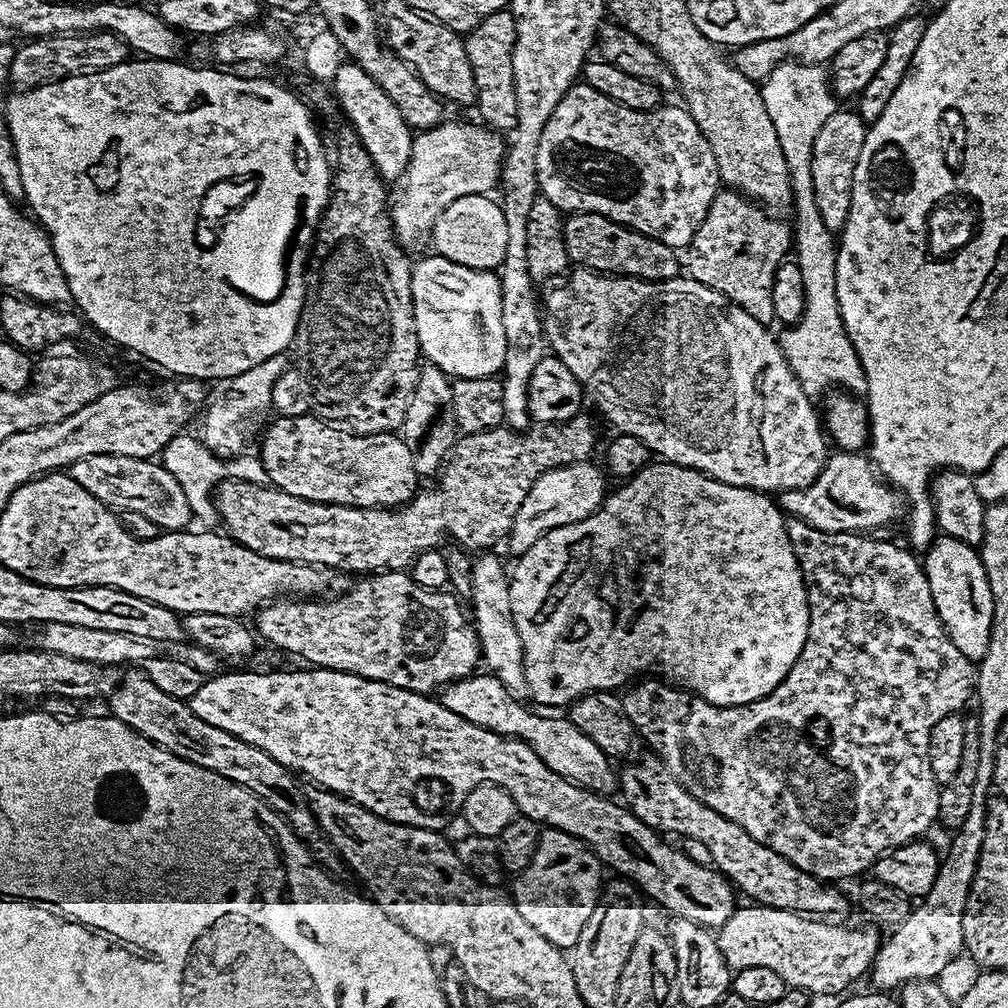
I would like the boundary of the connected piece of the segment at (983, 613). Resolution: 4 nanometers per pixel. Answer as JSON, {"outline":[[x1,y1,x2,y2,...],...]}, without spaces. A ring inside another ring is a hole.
{"outline":[[941,535,928,545,922,556,922,563,934,606,938,610,938,618,950,642,954,642,954,646,962,650,966,659,979,662,982,654,986,654,986,645,990,642,992,621,992,595,979,551,954,537]]}

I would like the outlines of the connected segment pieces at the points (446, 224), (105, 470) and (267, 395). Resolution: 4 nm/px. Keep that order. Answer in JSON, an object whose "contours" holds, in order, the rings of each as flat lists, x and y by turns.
{"contours":[[[488,194,460,196,457,201,450,203,446,214,436,219,431,247,453,264,485,270,499,269,503,255,506,254,507,230,501,205,495,199,492,201,492,198]],[[87,455,69,465,68,473,103,504,114,510,139,512,161,531,183,531,191,525,193,514,184,489,159,461,130,458,128,455]],[[280,353,268,358,266,362,251,367,225,385,226,390,211,404,206,412,206,430,202,441,215,455,226,459,237,457,244,451,244,444,259,424,260,418,271,409,273,386,278,375,290,366,289,355]]]}

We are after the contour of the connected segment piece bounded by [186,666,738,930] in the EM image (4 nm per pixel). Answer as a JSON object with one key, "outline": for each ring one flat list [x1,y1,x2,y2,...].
{"outline":[[304,666,301,672,244,671,246,670,224,670,224,673,221,671,219,674,209,675,205,679,204,684,198,686,198,690,186,701,190,711,198,714,198,718,202,718,202,722,210,722,210,726,218,726,218,730,226,730,230,734,242,738,242,742,250,742,254,746,258,746,258,750,266,750,266,754,270,754,270,758,274,758,282,767,293,770,301,777,303,777,302,775,309,776,314,782,313,785,325,788,336,796,344,796,347,800,352,800,358,806,378,814,384,820,392,820,395,824,409,824,419,828,444,830,447,829,447,824,451,822,452,815,455,812,457,815,463,809,466,794,470,794,470,790,474,790,474,786,479,784,497,784,506,789,510,796,514,798,516,811,519,815,528,816,540,826,556,828,560,832,570,834,575,840,580,840,588,845,595,852,596,859,600,861,601,865,608,867,609,864,616,871,613,873,631,880,643,895,645,892,650,899,657,900,664,908,669,908,673,912,671,914,673,917,682,920,693,920,695,924,703,924,709,930,718,930,732,917,732,913,738,907,738,901,736,901,737,893,725,876,715,867,694,862,689,856,685,856,679,847,672,845,671,848,664,841,667,839,657,829,642,823,634,813,628,811,623,803,617,802,615,804,612,798,609,798,607,795,599,792,590,792,587,788,562,778,562,774,556,774,554,770,550,770,550,766,546,766,546,762,538,756,536,751,525,740,515,740,513,736,499,736,496,732,474,726,474,722,466,722,466,718,451,713,446,706,440,703,439,699,433,698,431,695,423,692,402,690,398,686,390,686,386,682,362,678,358,674,350,674,349,672,339,672,333,668]]}

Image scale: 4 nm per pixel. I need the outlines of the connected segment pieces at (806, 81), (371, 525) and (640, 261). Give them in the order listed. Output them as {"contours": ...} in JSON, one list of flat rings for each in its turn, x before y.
{"contours":[[[781,64,777,66,780,72,774,70,776,76,772,73,768,75,767,79,762,82,760,93,762,98,766,102,766,114,770,114,770,122,774,122,774,131,778,133,778,142,782,146,782,154,786,154,786,166,790,170,790,180,792,186,792,202,791,207,796,208,796,224,794,223,794,262,802,270,802,286,806,290,806,302,804,303,804,309,802,310,802,318,798,318,798,322,783,329,784,333,779,333,778,343,780,348,784,352,784,357,788,363,788,369,796,376,797,382,802,386,802,390,808,393,809,397,816,398,819,392,827,393,829,390,847,390,852,394,860,394,868,387,866,378,864,377,864,371,862,370,862,362,858,358,858,354,854,350,854,346,850,342,850,338,846,334,846,326,842,322,842,314,840,313,840,307,838,306,838,290,836,289,836,249,838,247,837,237,826,226,826,222,822,222,822,214,818,214,818,202,814,198,814,178,812,177,812,147,814,146,814,138,818,138,818,130,822,130,822,126,825,122,835,114,838,110,838,97,832,90,829,77,826,75,823,67,815,64,798,64,794,68,784,68]],[[587,414,564,420,560,424,532,426,521,432,513,431,507,426,491,428,485,432,469,432,456,440,452,451,444,460,435,481,436,488,421,487,407,504,397,508,355,508,345,504,323,504,286,494,280,488,273,488,268,484,252,484,242,480,221,481,214,489,214,503,227,535,260,556,289,560,295,564,315,564,317,568,325,570,341,568,344,572,360,572,356,574,408,570,420,553,435,549,445,538,451,538,464,550,495,549,495,544,507,537,514,522,514,514,518,514,518,506,522,506,530,486,534,486,539,476,546,470,563,464,587,461,595,444,596,428]],[[573,212,564,220,564,245,569,261,584,270,614,276,633,276,635,280,675,280,682,264,676,261,677,249,666,246,625,224,614,222,602,214]]]}

